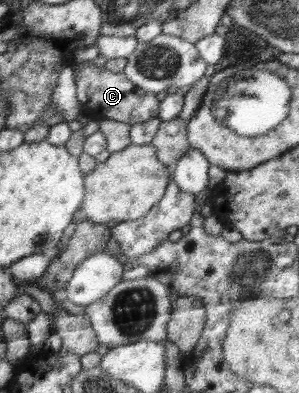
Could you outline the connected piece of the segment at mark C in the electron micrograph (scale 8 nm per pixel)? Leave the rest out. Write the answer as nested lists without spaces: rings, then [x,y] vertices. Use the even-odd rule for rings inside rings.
[[[84,62],[81,65],[75,73],[75,86],[81,113],[88,116],[90,120],[98,122],[114,120],[133,126],[158,118],[160,114],[161,102],[158,101],[155,93],[138,87],[138,84],[130,80],[124,72],[114,73],[94,62]]]

